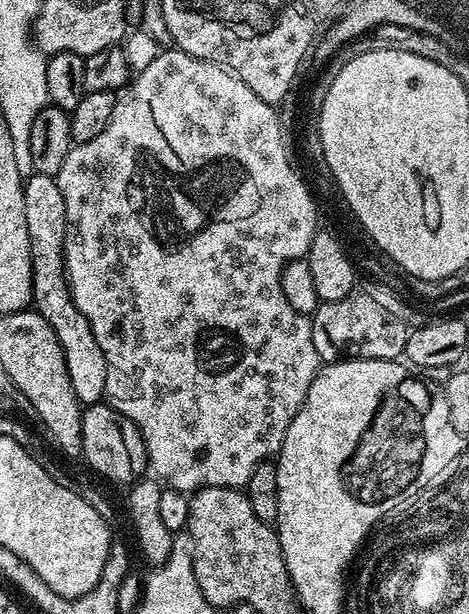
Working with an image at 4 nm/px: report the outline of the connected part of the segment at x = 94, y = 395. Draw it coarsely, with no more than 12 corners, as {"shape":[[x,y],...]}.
{"shape":[[56,177],[24,178],[32,308],[55,331],[82,406],[107,359],[65,273],[67,207]]}

